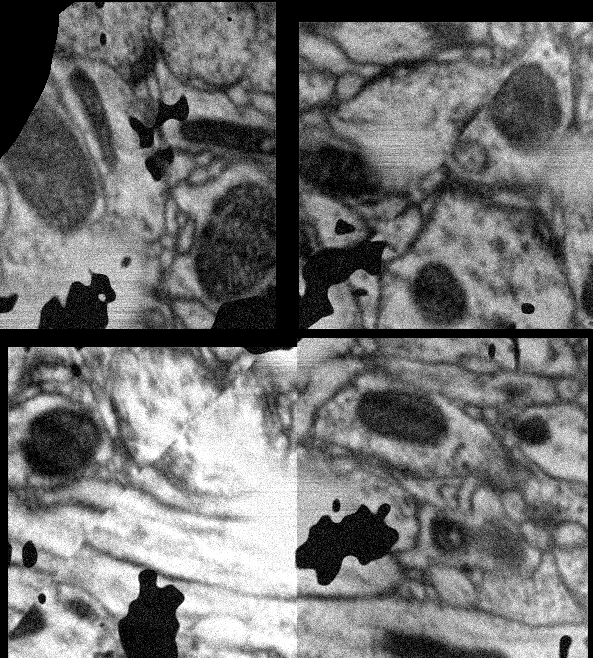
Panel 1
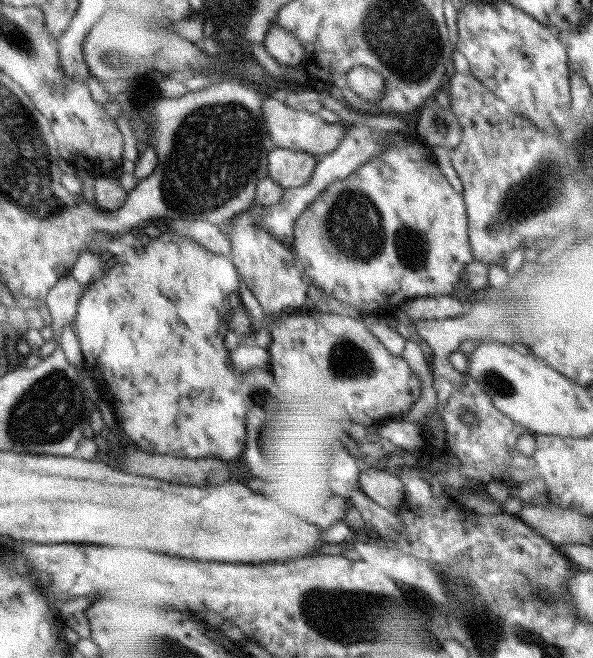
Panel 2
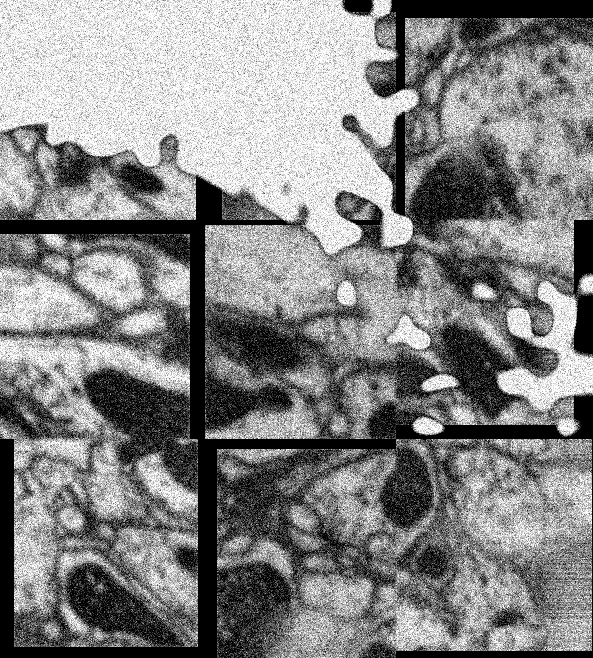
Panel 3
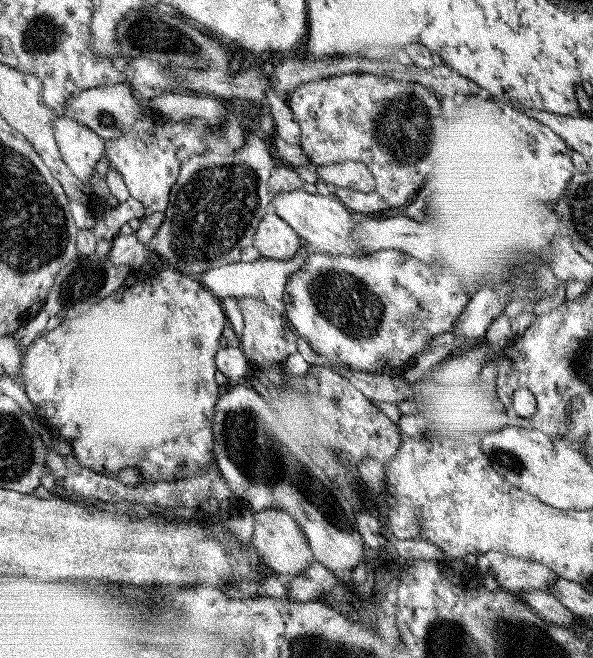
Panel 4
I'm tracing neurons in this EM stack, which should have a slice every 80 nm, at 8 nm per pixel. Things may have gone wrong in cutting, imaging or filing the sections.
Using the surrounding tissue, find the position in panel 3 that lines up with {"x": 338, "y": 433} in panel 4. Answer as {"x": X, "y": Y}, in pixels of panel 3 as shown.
{"x": 187, "y": 581}

